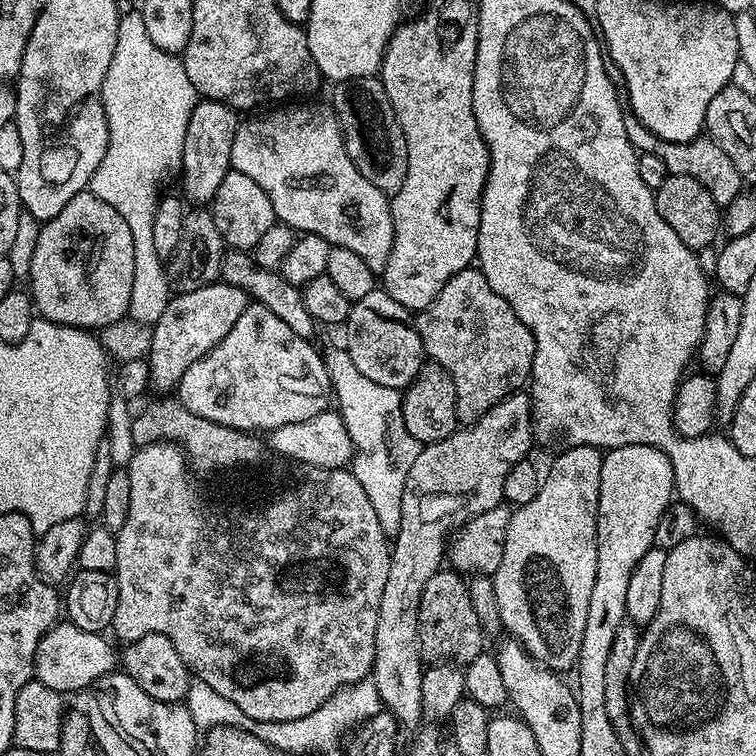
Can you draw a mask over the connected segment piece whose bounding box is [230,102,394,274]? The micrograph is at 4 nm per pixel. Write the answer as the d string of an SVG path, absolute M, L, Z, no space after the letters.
M304 102L289 103L292 104L289 108L276 108L265 116L252 114L249 120L241 119L234 134L234 146L230 146L231 171L247 174L262 186L262 190L266 190L266 198L270 198L279 223L288 224L300 234L320 236L334 248L354 250L354 254L361 256L372 272L383 273L394 232L389 197L378 190L378 186L366 182L366 178L358 174L358 166L350 162L336 111L327 103L300 103Z

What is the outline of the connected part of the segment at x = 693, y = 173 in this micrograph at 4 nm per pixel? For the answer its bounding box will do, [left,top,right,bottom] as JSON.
[624,115,742,205]

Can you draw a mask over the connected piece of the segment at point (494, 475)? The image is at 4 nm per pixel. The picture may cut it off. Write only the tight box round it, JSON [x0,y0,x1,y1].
[370,390,534,730]

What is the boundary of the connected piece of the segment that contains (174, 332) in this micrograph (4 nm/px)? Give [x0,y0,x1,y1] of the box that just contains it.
[146,282,250,393]

